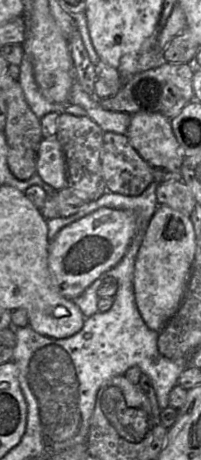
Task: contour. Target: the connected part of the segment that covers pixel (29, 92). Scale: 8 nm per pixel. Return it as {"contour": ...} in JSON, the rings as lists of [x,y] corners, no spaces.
{"contour":[[[25,49],[23,59],[20,64],[20,74],[18,81],[30,109],[38,118],[42,118],[44,115],[50,112],[64,112],[64,106],[66,104],[50,102],[40,92],[35,81],[32,63],[29,60]]]}

